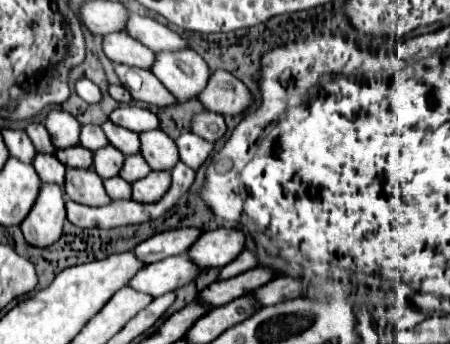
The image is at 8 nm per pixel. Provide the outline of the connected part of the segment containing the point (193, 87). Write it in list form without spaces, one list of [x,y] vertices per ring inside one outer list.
[[[162,50],[156,54],[152,74],[178,98],[196,98],[210,76],[208,64],[194,50]]]

